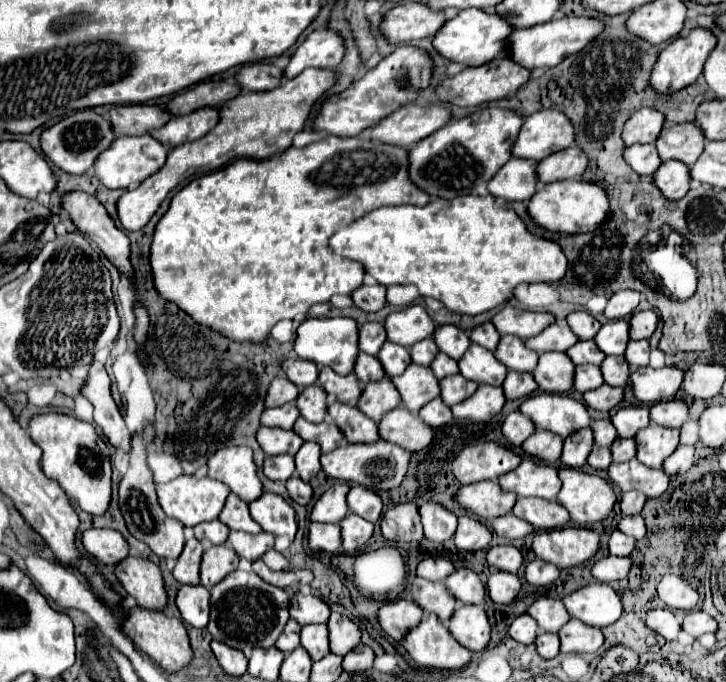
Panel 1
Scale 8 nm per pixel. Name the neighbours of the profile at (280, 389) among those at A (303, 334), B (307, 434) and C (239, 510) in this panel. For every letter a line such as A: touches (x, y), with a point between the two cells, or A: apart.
A: apart
B: apart
C: apart

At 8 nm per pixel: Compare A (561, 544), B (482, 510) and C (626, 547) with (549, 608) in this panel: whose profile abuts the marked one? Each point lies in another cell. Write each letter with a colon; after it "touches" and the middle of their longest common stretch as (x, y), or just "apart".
A: apart
B: apart
C: apart

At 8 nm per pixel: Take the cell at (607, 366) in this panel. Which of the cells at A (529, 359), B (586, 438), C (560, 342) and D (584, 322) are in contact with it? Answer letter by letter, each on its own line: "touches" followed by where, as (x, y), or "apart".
A: apart
B: apart
C: apart
D: apart

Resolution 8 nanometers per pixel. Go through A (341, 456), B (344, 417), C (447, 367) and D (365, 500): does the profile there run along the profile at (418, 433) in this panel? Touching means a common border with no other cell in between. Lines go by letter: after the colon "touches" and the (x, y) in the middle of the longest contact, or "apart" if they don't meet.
A: touches (396, 444)
B: touches (377, 431)
C: apart
D: apart

